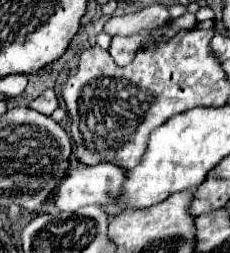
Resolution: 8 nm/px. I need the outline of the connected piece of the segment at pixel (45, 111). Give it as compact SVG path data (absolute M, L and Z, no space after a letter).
M46 89L40 97L36 97L30 105L30 109L42 113L42 115L52 115L52 111L58 107L58 97L54 93L54 89Z

